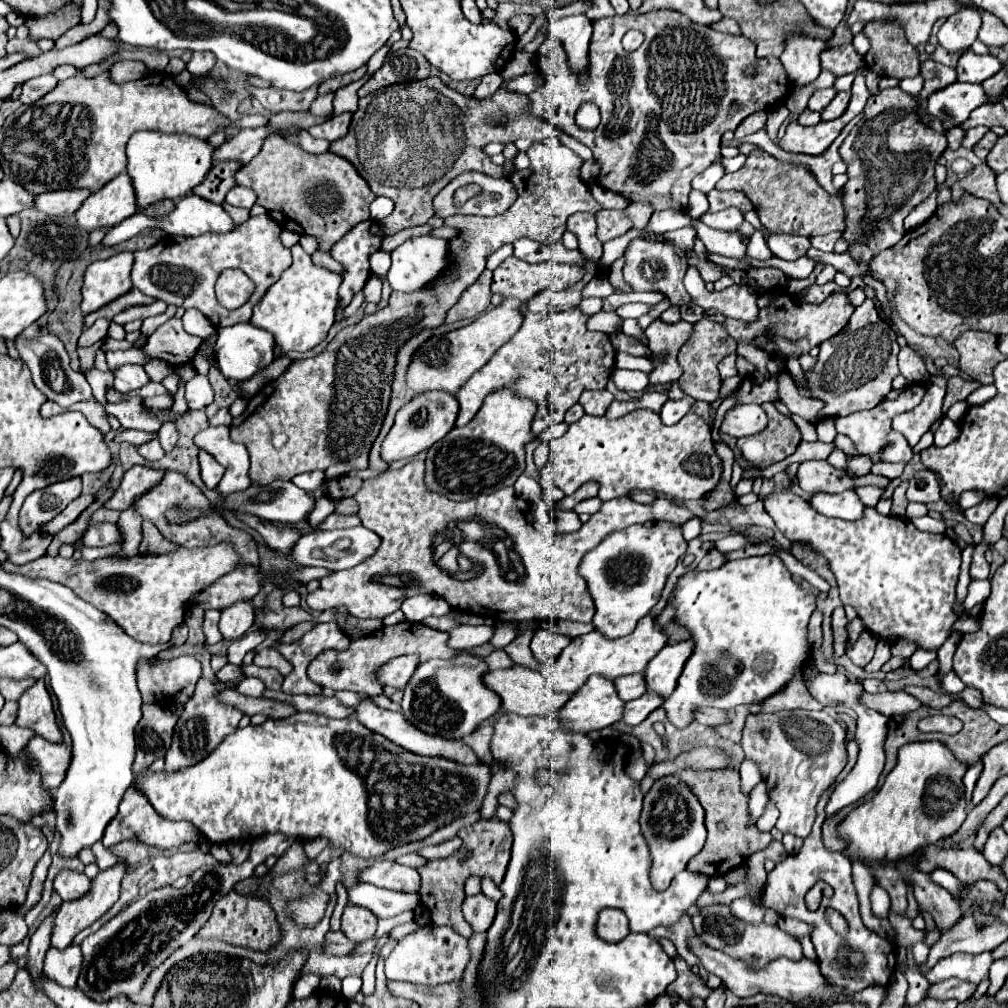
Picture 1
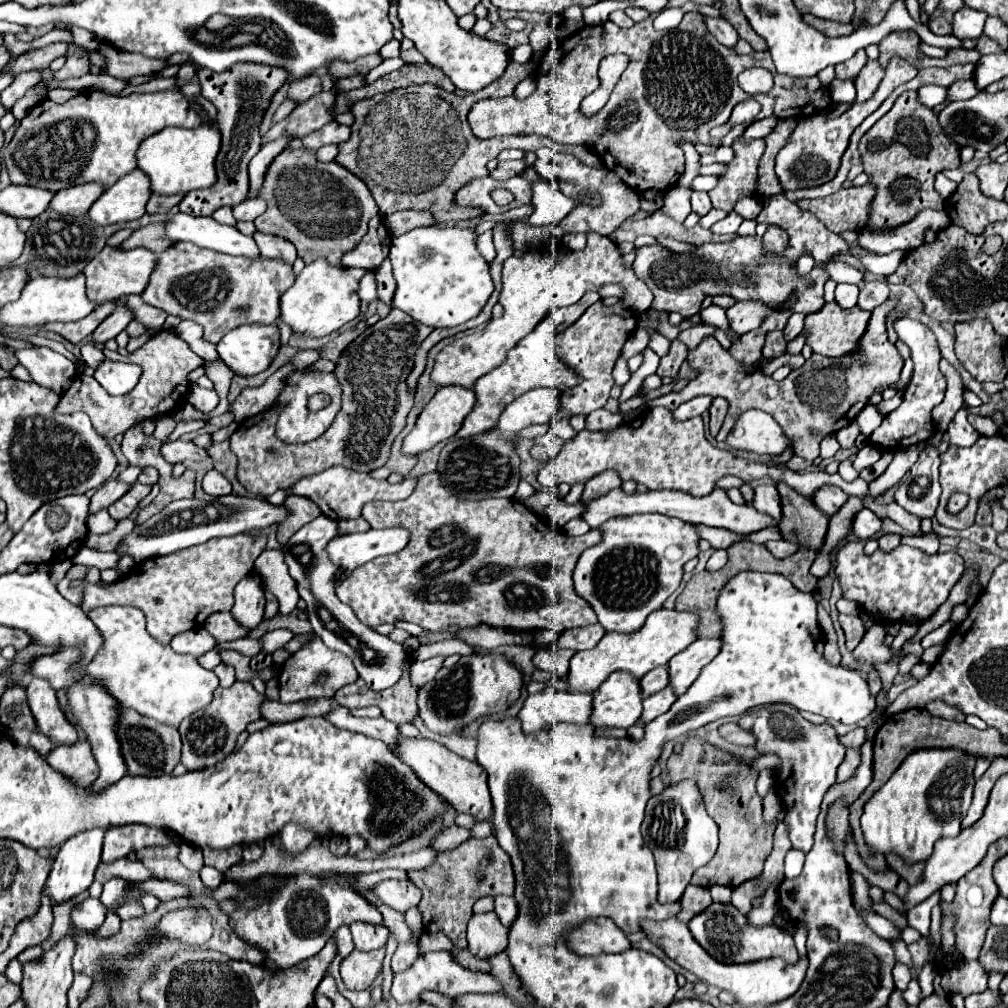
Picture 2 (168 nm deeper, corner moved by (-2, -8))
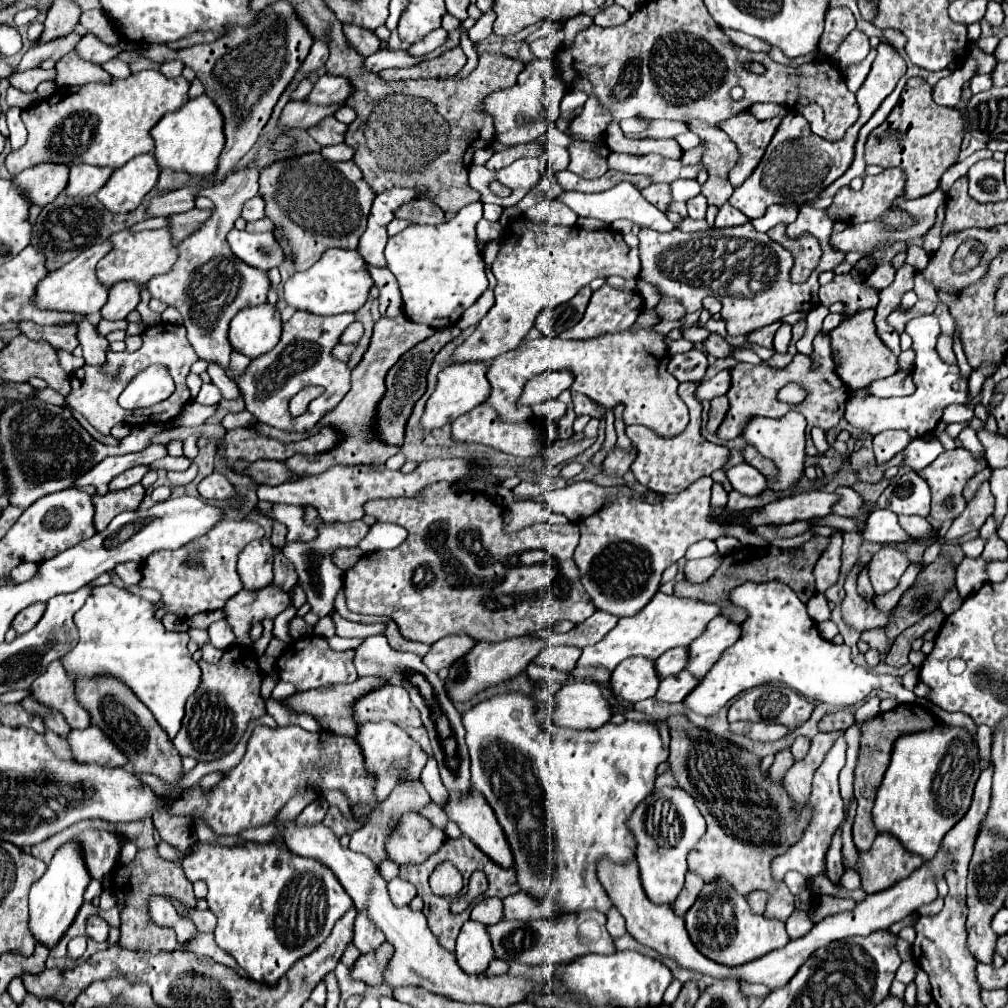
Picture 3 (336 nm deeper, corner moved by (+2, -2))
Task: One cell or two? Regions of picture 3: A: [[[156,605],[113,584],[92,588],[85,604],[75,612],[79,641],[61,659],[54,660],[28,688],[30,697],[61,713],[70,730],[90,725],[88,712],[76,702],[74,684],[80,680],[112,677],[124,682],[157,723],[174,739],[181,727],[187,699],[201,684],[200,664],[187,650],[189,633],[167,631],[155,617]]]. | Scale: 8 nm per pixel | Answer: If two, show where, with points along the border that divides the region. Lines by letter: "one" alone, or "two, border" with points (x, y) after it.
A: two, border (60, 659), (63, 671), (73, 684)

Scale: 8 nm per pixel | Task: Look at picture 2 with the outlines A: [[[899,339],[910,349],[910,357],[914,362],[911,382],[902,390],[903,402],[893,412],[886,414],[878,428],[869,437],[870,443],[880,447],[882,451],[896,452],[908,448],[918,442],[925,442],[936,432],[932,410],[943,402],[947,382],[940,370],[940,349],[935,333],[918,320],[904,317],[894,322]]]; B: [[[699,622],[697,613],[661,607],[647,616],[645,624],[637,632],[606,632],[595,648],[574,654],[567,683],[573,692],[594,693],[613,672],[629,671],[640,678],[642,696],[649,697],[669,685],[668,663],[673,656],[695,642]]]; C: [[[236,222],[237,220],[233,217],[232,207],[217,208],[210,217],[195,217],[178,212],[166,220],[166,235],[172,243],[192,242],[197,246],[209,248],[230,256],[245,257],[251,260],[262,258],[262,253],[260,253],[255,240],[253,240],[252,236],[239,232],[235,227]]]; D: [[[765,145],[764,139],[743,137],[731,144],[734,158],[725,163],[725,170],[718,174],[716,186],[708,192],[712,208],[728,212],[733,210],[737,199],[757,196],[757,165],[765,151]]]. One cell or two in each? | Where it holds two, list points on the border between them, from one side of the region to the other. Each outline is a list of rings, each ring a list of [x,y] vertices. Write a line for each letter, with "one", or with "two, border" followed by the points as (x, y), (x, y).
A: one
B: two, border (667, 665), (653, 667), (640, 678)
C: two, border (209, 217), (220, 223), (234, 225)
D: one

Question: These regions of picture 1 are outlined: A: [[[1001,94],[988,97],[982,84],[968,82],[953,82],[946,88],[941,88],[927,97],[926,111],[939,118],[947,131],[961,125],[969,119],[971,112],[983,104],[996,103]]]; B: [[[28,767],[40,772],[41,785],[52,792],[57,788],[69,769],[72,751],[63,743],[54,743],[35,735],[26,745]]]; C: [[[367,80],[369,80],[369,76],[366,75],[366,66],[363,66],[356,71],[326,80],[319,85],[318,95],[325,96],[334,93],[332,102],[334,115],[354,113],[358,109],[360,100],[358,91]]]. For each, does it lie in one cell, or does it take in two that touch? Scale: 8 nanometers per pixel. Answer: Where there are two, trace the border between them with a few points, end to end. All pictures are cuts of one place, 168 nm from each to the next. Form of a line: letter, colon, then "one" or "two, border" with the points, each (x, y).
A: one
B: one
C: two, border (365, 75), (349, 83), (333, 92)

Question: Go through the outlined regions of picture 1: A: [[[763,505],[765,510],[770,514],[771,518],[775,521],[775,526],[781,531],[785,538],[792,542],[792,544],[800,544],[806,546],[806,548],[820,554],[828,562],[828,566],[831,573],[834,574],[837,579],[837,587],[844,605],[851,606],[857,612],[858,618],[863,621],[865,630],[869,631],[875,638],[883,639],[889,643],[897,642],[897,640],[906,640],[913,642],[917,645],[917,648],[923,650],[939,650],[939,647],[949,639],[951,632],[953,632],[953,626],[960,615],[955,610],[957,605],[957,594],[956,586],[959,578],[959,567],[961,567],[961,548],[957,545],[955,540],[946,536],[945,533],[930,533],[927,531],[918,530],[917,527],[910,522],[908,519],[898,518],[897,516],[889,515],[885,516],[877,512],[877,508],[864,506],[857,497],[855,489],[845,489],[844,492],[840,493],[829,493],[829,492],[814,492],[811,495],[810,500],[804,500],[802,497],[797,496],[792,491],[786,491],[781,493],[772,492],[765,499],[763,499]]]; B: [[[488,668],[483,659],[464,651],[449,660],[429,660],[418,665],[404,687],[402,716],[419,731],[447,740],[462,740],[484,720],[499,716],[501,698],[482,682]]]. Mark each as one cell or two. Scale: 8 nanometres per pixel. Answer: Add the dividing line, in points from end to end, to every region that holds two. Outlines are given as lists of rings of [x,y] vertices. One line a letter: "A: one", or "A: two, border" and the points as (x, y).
A: two, border (808, 501), (815, 509), (825, 515), (851, 520), (860, 518), (866, 506)
B: one

